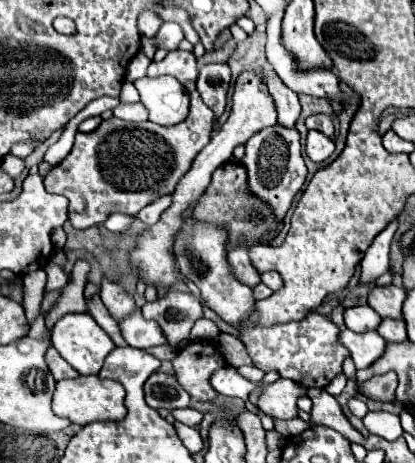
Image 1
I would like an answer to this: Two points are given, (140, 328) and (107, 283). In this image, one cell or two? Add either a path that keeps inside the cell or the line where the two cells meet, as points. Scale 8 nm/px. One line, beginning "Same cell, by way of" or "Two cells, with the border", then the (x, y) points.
Two cells, with the border (118, 323), (120, 320), (122, 320), (122, 318), (128, 317), (128, 314), (131, 314), (133, 312), (133, 309), (136, 307)

